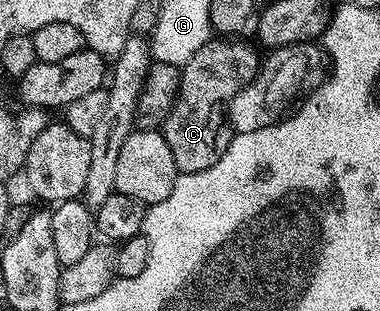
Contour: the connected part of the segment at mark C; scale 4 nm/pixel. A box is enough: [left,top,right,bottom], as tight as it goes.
[161,39,261,173]

